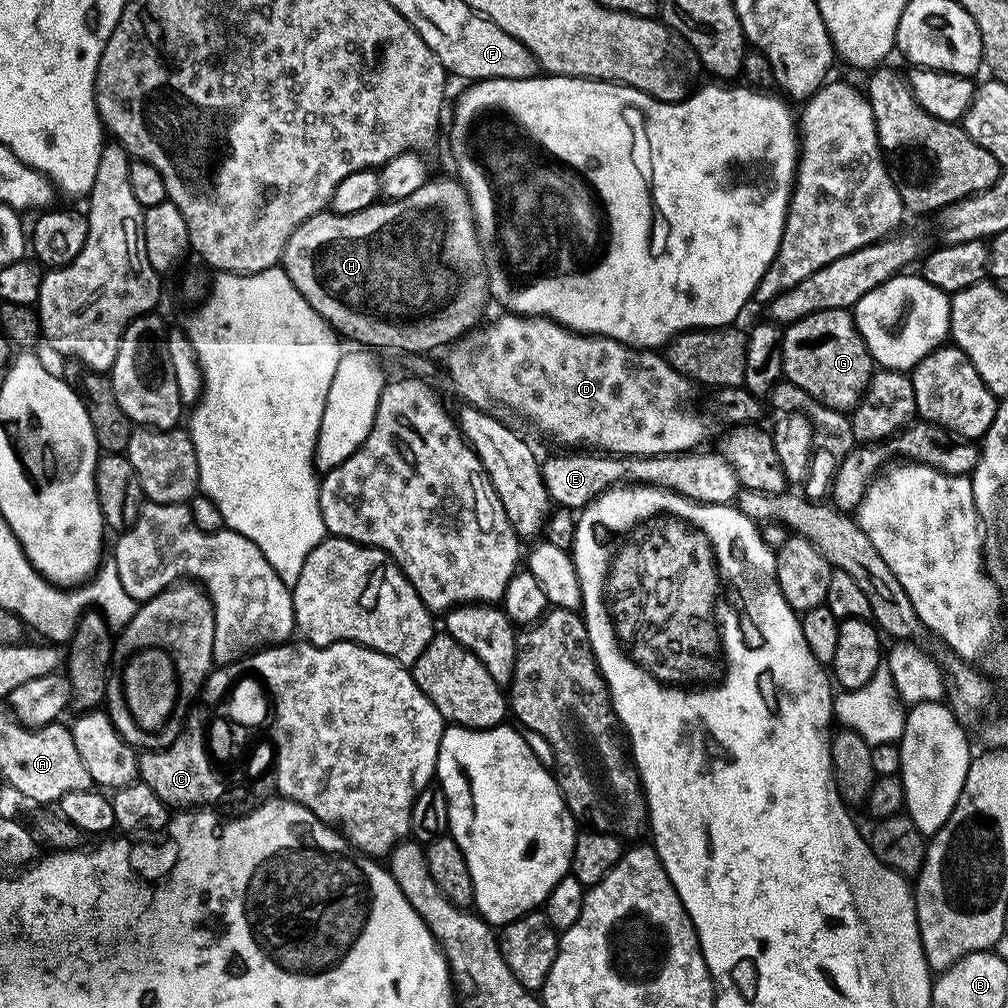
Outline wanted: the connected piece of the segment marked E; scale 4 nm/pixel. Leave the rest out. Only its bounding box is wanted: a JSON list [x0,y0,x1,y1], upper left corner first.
[540,450,742,510]

